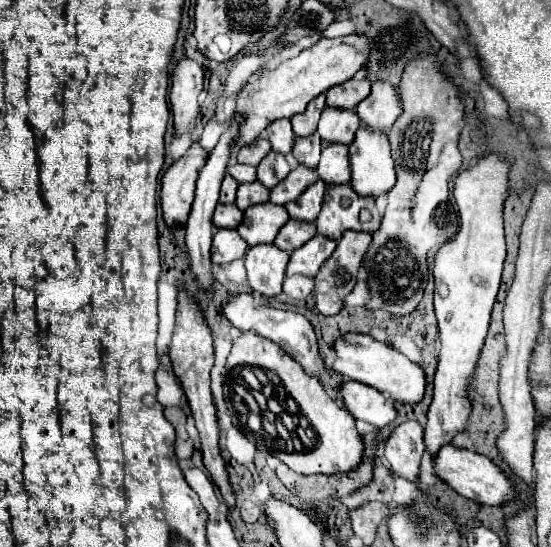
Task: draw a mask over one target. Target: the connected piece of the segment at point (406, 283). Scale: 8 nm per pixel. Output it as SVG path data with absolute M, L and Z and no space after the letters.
M420 54L414 58L398 86L402 100L402 116L396 118L388 140L392 146L392 158L396 166L396 184L388 192L388 206L382 216L382 226L374 232L374 240L368 248L368 284L370 284L370 310L386 310L394 316L410 314L422 300L422 292L428 284L428 252L434 246L446 244L458 232L458 216L450 198L448 182L458 174L462 156L458 150L460 122L464 114L462 98L456 86L440 72L434 54Z

